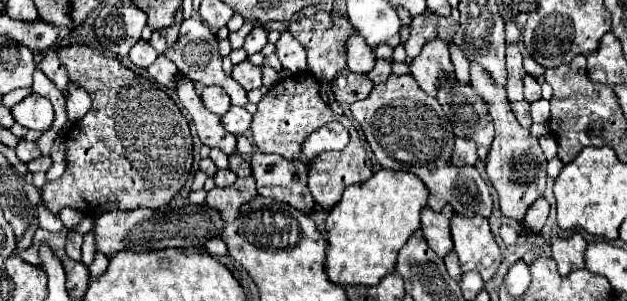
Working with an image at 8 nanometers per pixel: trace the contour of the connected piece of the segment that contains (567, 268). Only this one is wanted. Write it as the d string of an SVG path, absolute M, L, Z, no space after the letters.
M575 234L571 238L551 238L549 246L553 250L553 258L559 266L559 274L567 276L573 270L585 268L583 262L583 248L587 248L587 242L581 234Z

